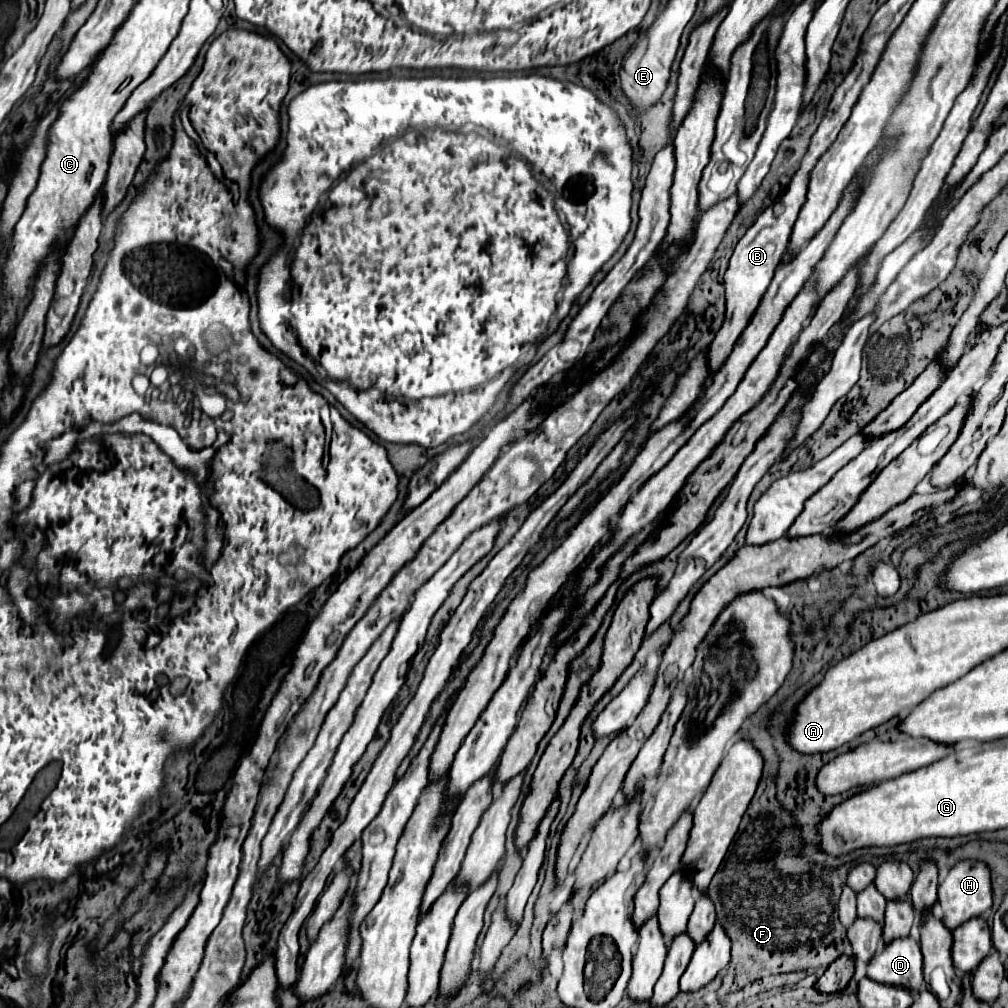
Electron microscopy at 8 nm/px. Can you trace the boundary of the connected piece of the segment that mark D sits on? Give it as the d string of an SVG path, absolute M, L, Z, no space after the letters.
M898 938L890 942L868 964L868 978L888 986L900 986L918 992L924 984L922 954L914 938Z

